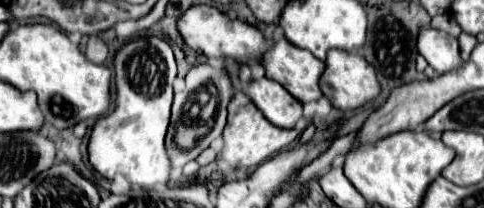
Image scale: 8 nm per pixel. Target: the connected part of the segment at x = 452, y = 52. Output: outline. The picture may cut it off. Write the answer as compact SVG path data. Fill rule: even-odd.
M431 27L419 31L417 49L429 61L429 65L437 71L437 75L459 71L461 65L465 63L459 53L457 39L443 31L435 31Z

